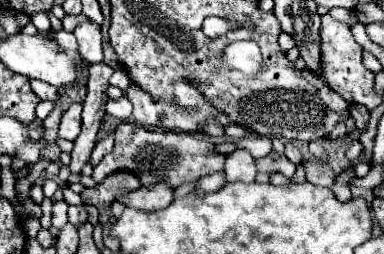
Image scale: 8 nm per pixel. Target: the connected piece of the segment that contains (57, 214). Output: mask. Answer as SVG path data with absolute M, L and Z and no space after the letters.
M56 201L52 207L52 226L61 229L68 222L69 205L64 201Z

